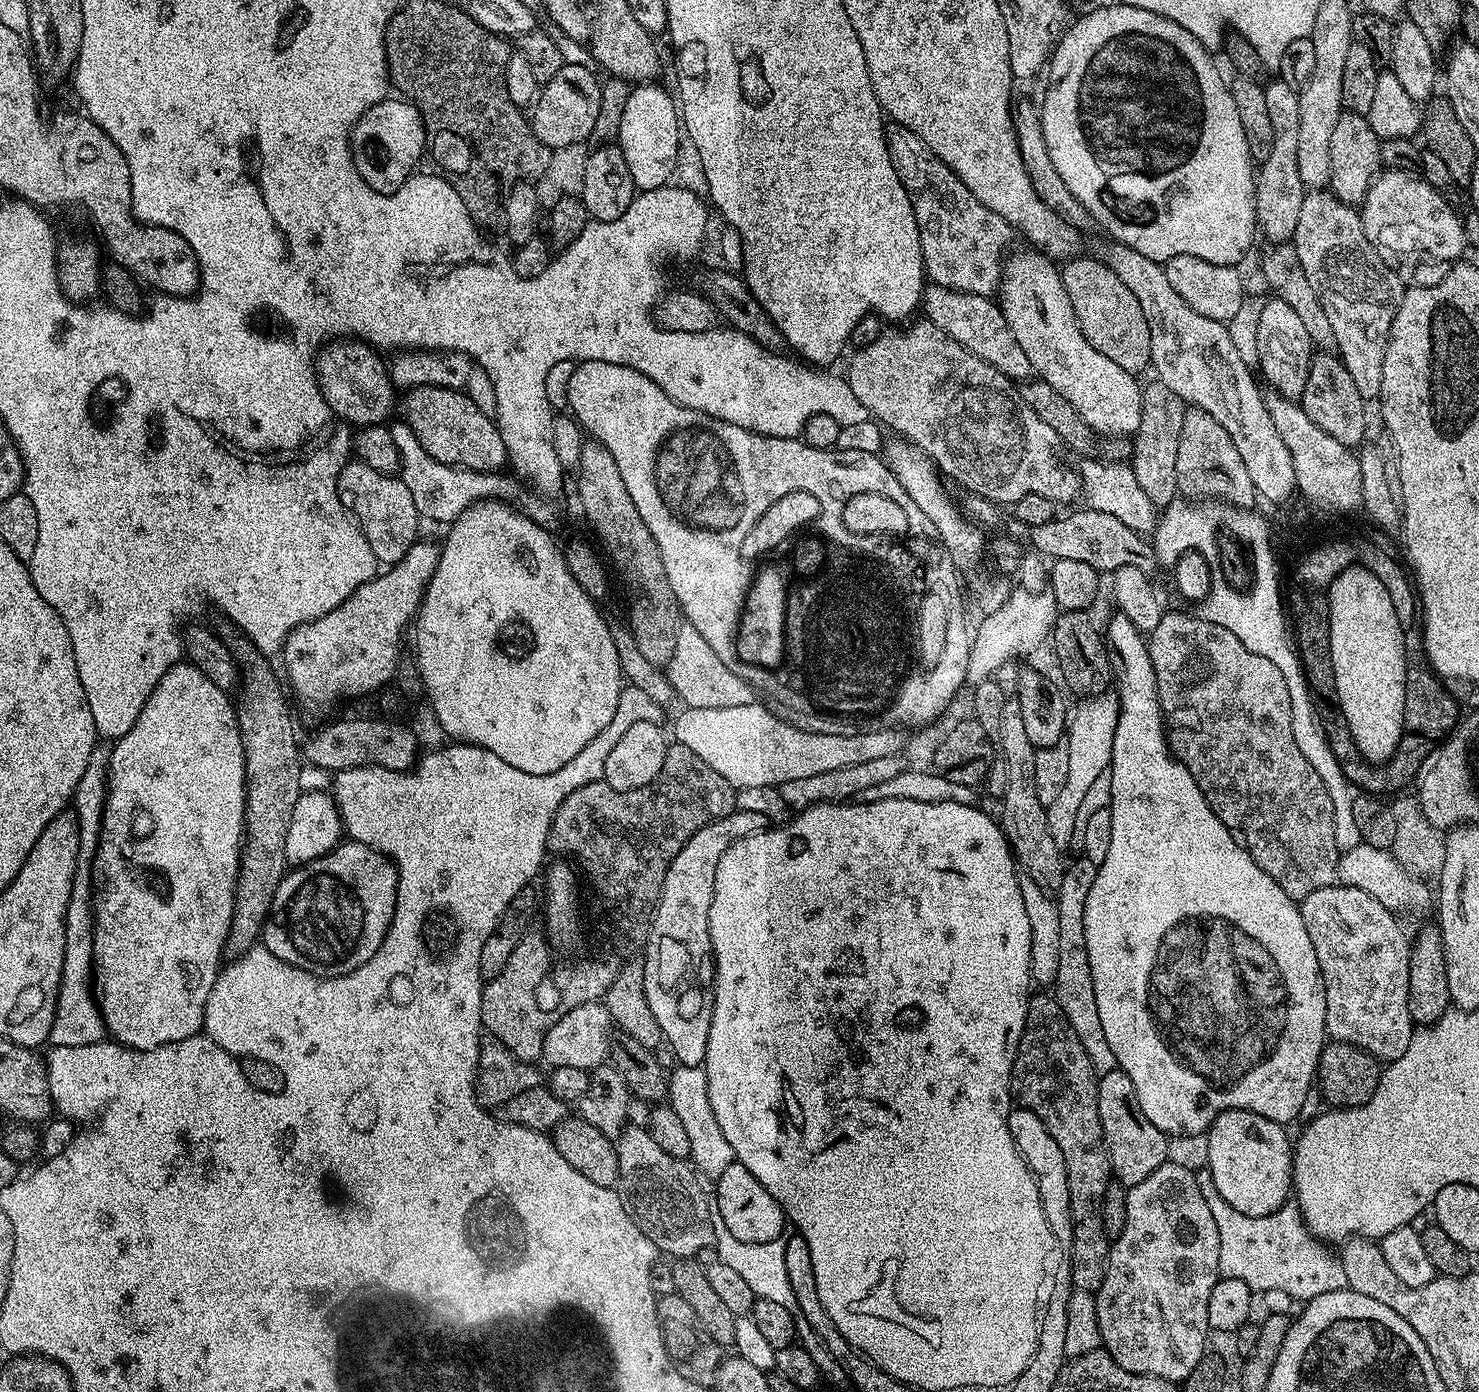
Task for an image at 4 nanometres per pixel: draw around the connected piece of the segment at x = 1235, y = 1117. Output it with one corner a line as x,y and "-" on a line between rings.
1228,1108
1216,1115
1215,1122
1208,1128
1208,1164
1206,1170
1212,1175
1214,1186
1234,1210
1251,1216
1274,1214
1283,1204
1289,1203
1292,1186
1292,1154
1293,1141
1288,1140
1285,1125
1270,1122
1270,1118
1262,1118
1262,1114
1254,1114
1246,1110

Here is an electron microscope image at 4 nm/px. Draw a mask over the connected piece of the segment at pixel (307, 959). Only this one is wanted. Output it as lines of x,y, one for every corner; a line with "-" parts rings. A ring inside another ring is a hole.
349,839
329,853
288,870
274,893
273,904
264,922
262,943
282,962
298,966
315,976
345,976
362,962
370,962
382,946
396,913
398,874
396,865
378,850

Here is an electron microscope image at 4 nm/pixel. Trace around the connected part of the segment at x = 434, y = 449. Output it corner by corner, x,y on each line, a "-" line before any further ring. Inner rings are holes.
409,387
408,397
404,400
403,423
414,430
414,438
434,458
443,464
459,466
465,470
472,464
480,464
480,460
492,460
496,452
506,447
506,440
496,440
496,432
492,432
492,424
464,400
464,396
456,396
456,392
432,392
432,388

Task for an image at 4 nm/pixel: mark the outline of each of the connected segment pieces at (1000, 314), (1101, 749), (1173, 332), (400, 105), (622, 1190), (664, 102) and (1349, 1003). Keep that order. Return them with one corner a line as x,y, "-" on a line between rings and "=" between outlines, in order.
929,283
924,290
922,312
926,319
938,326
938,330
946,330
946,334
950,334
954,342
970,350
970,354
982,358
982,362
997,368
1003,376
1010,377
1013,382
1027,381
1033,375
1030,358
1026,358
1018,338
1014,338
1014,330
1010,330
1004,311
995,299
=
1101,690
1075,705
1066,725
1066,739
1070,746
1070,775
1066,777
1066,786
1062,786
1058,798
1047,804
1050,838
1054,838
1054,846
1068,850
1078,832
1078,821
1085,811
1084,799
1092,792
1092,787
1109,771
1114,750
1114,730
1118,730
1120,717
1120,701
1115,691
=
1109,243
1105,254
1102,254
1104,263
1114,274
1118,275
1134,298
1138,299
1139,306
1142,307
1142,314
1146,317
1147,326
1150,328
1150,340
1152,352
1220,352
1223,349
1223,331
1227,325
1220,320
1206,318
1196,310
1192,310
1186,305
1181,296
1174,290
1174,286
1168,281
1163,265
1154,259
1150,259
1144,254
1131,250
1125,244
=
385,98
379,100
360,118
352,128
350,147
354,166
358,166
358,174
374,190
382,194
390,194
398,190
409,179
408,176
416,168
416,163
426,156
424,139
424,123
420,111
403,98
=
625,1127
614,1140
618,1154
618,1178
614,1191
624,1204
624,1209
632,1215
632,1220
654,1242
657,1253
668,1258
696,1258
705,1248
713,1247
716,1238
716,1220
710,1196
700,1185
701,1177
691,1163
678,1157
671,1157
654,1142
647,1127
=
640,82
628,96
620,112
620,140
618,147
626,158
626,170
630,170
632,184
637,190
647,187
646,176
657,168
672,168
682,144
682,121
673,93
659,88
656,82
=
1335,883
1322,886
1322,890
1314,890
1314,894
1306,894
1304,900
1299,901
1302,922
1306,922
1306,934
1310,934
1310,942
1314,942
1314,954
1318,958
1320,977
1324,983
1326,994
1326,1026
1325,1033
1332,1040
1341,1040
1359,1048
1365,1048
1368,1053
1381,1062
1391,1062
1402,1058
1406,1046
1410,1046
1410,1038
1414,1031
1414,1023
1410,1016
1409,1006
1406,1006
1406,990
1410,990
1410,954
1412,953
1412,940
1404,933
1404,928
1399,924
1397,913
1391,912
1378,898
1366,894
1366,890
1358,890
1349,884

